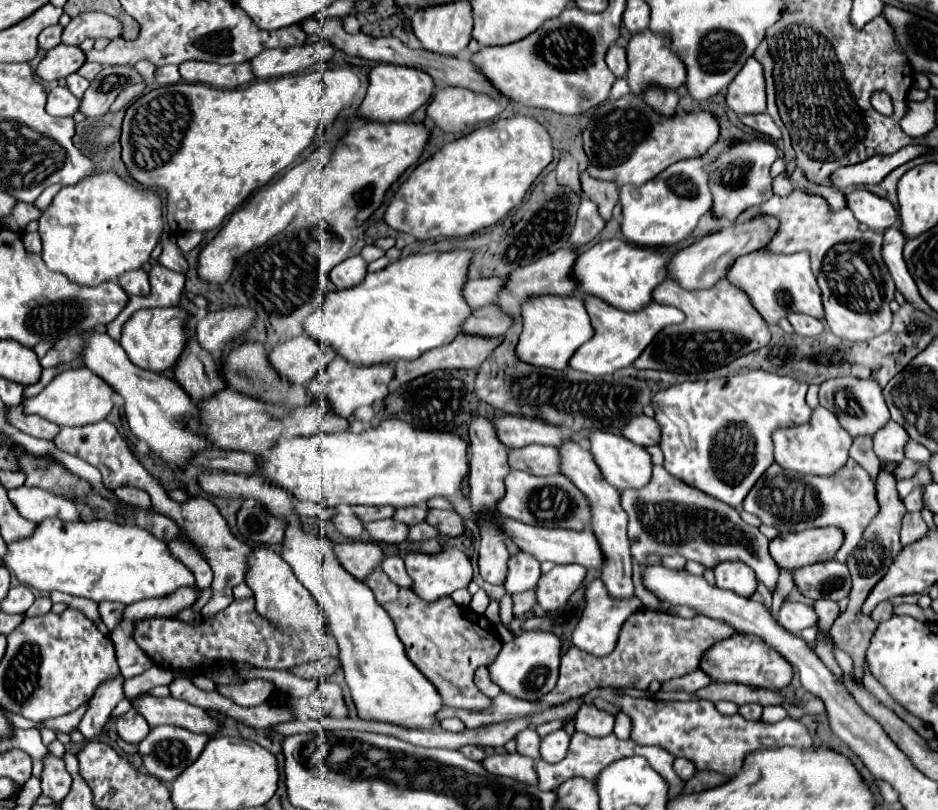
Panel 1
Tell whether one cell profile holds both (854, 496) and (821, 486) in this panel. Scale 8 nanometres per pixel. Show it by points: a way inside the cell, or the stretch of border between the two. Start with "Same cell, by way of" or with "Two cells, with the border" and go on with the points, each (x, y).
Same cell, by way of (838, 497)

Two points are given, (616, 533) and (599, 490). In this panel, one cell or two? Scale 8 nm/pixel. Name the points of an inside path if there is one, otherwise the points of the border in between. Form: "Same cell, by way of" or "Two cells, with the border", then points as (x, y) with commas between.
Same cell, by way of (607, 529)

